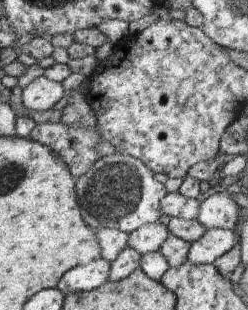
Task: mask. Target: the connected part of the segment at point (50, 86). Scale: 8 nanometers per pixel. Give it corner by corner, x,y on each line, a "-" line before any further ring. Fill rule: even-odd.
36,77
21,89
21,102
27,109
46,111
67,94
60,82

